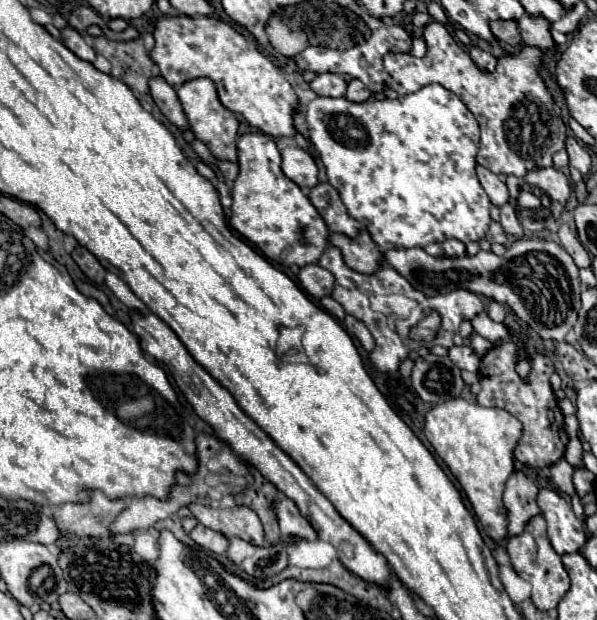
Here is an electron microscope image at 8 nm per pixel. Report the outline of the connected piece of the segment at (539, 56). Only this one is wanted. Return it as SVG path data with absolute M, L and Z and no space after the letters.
M431 20L423 30L423 40L427 42L427 54L423 58L393 52L384 56L395 92L403 96L429 84L441 84L457 94L481 126L477 164L489 168L493 174L523 176L531 168L551 166L551 156L565 146L567 128L561 120L561 108L555 104L539 72L547 50L525 44L517 54L501 56L493 72L481 72L441 22Z

